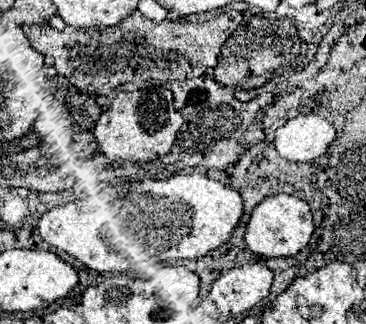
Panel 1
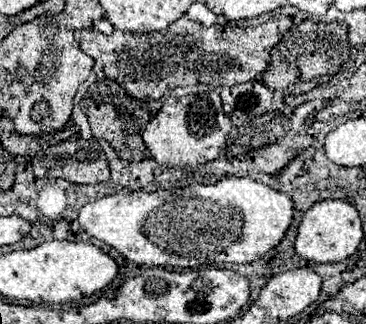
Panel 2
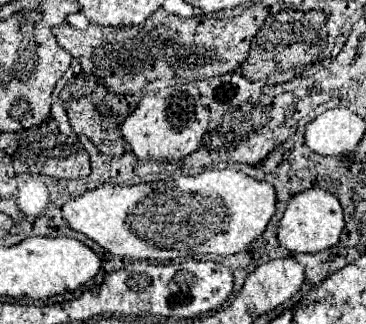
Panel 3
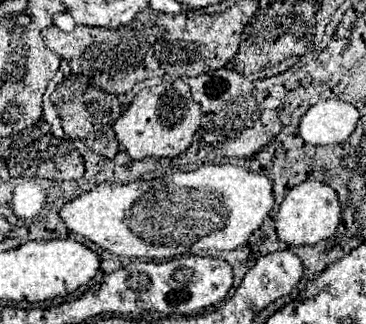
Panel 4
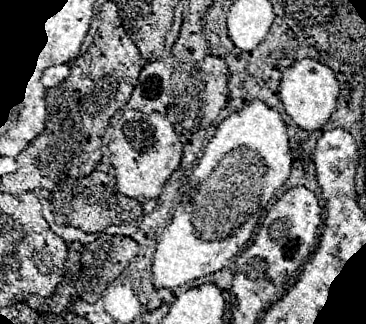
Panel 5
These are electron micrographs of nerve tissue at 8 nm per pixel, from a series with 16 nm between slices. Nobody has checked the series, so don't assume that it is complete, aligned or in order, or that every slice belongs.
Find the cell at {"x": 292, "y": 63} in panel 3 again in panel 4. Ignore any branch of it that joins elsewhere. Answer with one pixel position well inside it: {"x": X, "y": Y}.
{"x": 282, "y": 30}

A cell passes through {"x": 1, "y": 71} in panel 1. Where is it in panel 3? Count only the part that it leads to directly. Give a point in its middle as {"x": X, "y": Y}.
{"x": 9, "y": 74}

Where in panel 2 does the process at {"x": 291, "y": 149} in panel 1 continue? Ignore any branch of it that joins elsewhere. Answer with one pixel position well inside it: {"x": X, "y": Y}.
{"x": 357, "y": 142}

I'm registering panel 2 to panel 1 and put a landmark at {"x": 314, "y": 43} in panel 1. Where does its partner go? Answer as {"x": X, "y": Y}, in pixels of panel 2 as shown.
{"x": 363, "y": 48}

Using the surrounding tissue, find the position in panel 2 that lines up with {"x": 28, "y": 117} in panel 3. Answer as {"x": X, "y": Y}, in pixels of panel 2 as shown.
{"x": 49, "y": 121}

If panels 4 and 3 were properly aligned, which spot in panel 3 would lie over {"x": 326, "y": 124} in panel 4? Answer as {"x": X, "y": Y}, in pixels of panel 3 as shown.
{"x": 334, "y": 134}

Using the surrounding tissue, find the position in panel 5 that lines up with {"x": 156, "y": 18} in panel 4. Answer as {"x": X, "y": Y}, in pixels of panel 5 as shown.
{"x": 59, "y": 91}

